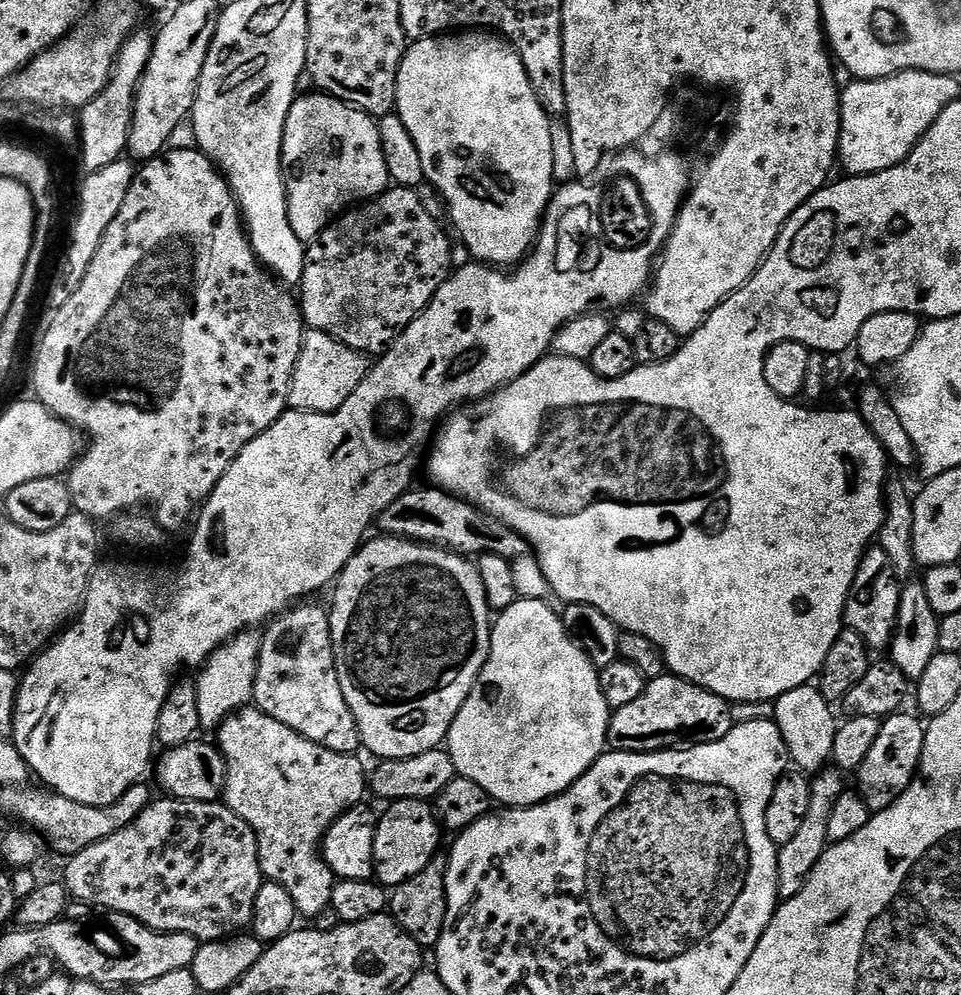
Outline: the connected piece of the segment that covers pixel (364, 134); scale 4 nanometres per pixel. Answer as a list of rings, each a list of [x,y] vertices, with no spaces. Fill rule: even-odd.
[[[327,94],[301,95],[292,103],[282,142],[288,221],[305,242],[315,240],[337,216],[357,202],[388,191],[390,181],[377,121]]]

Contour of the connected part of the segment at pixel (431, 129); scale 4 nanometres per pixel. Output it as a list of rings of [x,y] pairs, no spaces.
[[[464,30],[459,33],[457,40],[452,38],[429,38],[418,40],[407,45],[404,57],[398,70],[396,83],[395,115],[410,130],[410,138],[414,138],[414,146],[418,146],[418,158],[422,158],[424,179],[440,191],[442,199],[448,203],[448,216],[460,235],[459,243],[467,248],[473,261],[489,266],[516,266],[533,251],[542,227],[544,212],[554,195],[553,147],[550,144],[551,119],[546,110],[538,102],[534,94],[534,86],[530,86],[530,78],[524,69],[524,63],[516,49],[509,46],[503,39],[494,38],[488,30]]]

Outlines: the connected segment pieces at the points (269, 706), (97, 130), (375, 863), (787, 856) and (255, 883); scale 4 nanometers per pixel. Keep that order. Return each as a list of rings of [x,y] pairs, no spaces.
[[[312,602],[289,607],[263,629],[251,703],[274,722],[290,726],[326,750],[356,754],[362,748],[360,731],[350,706],[346,706],[342,686],[338,686],[328,612],[308,603]]]
[[[137,30],[129,36],[128,41],[122,46],[116,65],[112,68],[112,81],[94,98],[94,102],[79,109],[78,119],[80,122],[80,146],[78,155],[84,163],[85,173],[94,170],[102,170],[102,166],[110,166],[110,162],[121,159],[125,155],[130,138],[130,126],[132,115],[136,105],[136,91],[140,85],[142,74],[146,70],[146,62],[150,62],[155,35],[150,31]]]
[[[394,800],[387,805],[383,813],[379,813],[374,834],[374,854],[372,855],[372,871],[375,879],[384,886],[395,886],[414,878],[423,868],[437,859],[436,851],[440,848],[442,829],[436,819],[431,803],[422,800]]]
[[[821,770],[811,777],[810,806],[806,810],[806,818],[802,826],[798,826],[798,834],[794,834],[790,842],[779,845],[776,857],[778,858],[778,894],[781,901],[794,898],[800,893],[802,886],[806,886],[806,877],[812,873],[829,843],[826,822],[830,822],[830,810],[841,792],[845,791],[846,784],[844,784],[845,777],[839,771],[828,771]]]
[[[175,798],[163,799],[153,799],[152,805],[146,810],[142,810],[142,814],[138,814],[138,818],[134,822],[130,822],[130,826],[110,834],[110,838],[102,838],[98,842],[94,842],[94,846],[86,846],[86,850],[82,850],[76,856],[71,857],[65,863],[68,865],[64,868],[62,883],[68,889],[69,897],[73,901],[81,900],[84,904],[93,904],[96,910],[121,912],[138,922],[142,922],[148,928],[154,929],[155,932],[181,932],[182,934],[190,934],[194,939],[201,942],[227,940],[229,936],[235,936],[251,925],[254,902],[258,898],[258,890],[266,882],[264,872],[260,869],[256,831],[250,826],[246,826],[246,822],[242,822],[242,818],[235,816],[229,810],[227,804],[223,802],[198,802],[197,800],[178,800]]]

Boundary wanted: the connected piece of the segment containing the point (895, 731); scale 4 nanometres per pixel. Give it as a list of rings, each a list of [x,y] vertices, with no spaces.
[[[908,710],[885,716],[878,730],[878,738],[874,738],[874,746],[870,746],[870,754],[866,754],[862,766],[854,773],[858,794],[873,813],[890,807],[908,789],[920,768],[920,755],[926,741],[926,724],[919,715],[916,716],[911,716]]]

